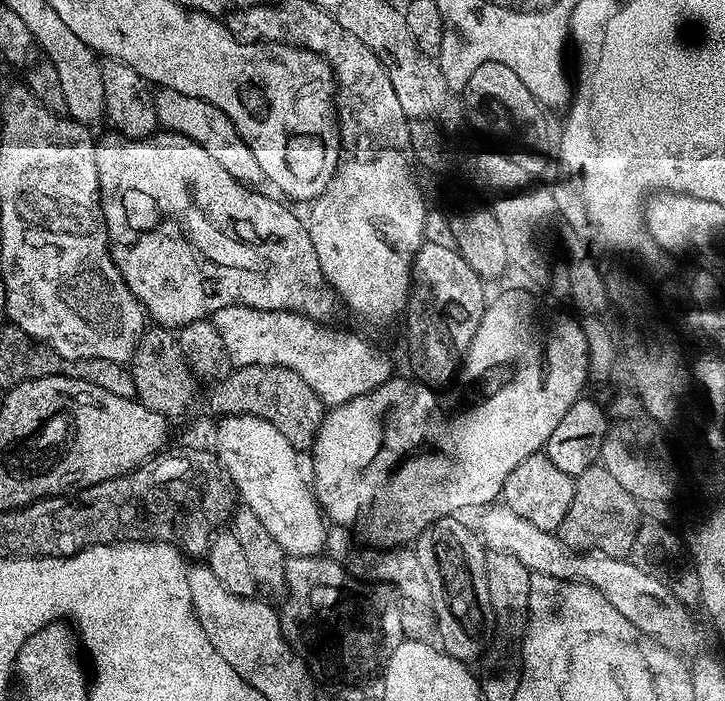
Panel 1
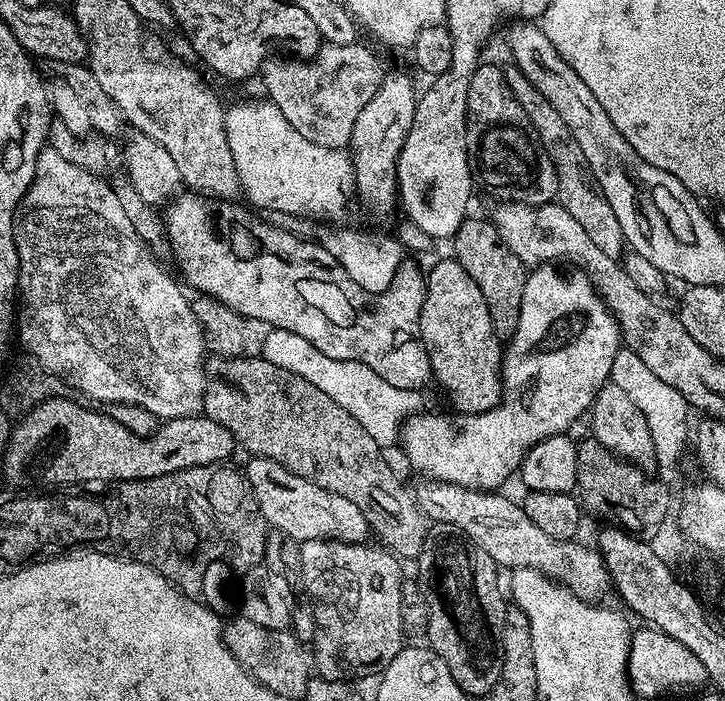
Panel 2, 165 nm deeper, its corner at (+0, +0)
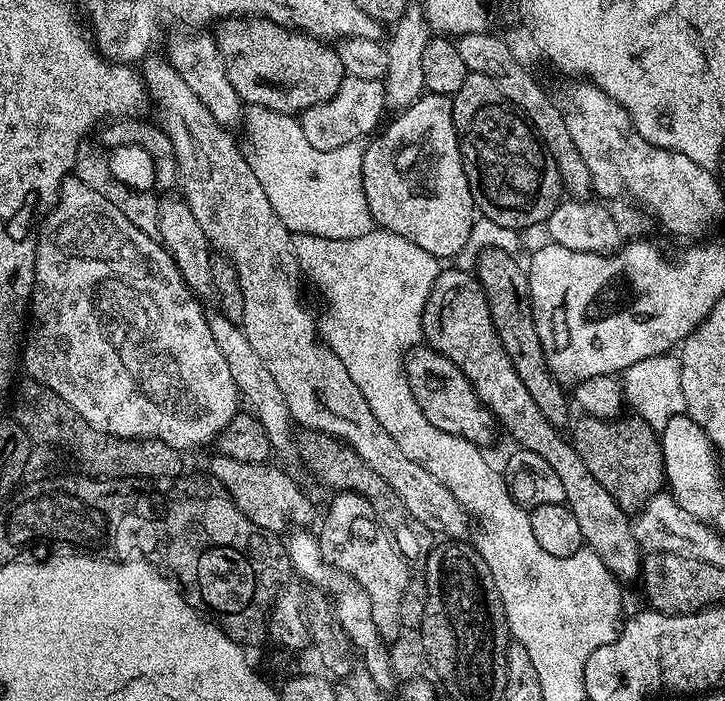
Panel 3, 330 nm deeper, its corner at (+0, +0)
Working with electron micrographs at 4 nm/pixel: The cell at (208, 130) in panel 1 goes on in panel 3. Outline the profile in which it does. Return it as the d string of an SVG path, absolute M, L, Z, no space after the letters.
M249 107L242 116L243 128L248 139L246 159L250 170L254 170L254 178L262 182L274 214L282 218L289 232L349 240L362 238L374 230L362 182L363 143L347 144L333 152L314 150L314 146L306 142L306 134L302 134L295 115L265 108Z

